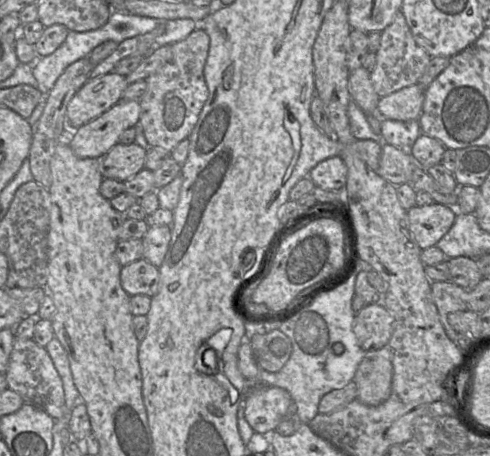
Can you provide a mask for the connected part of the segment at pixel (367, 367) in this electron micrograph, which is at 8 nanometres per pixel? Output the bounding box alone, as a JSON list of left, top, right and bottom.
[353,346,392,406]

